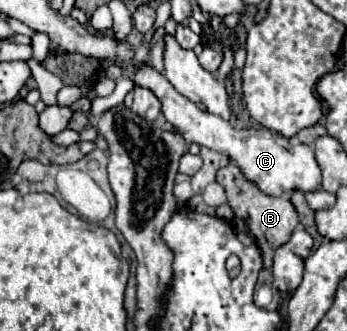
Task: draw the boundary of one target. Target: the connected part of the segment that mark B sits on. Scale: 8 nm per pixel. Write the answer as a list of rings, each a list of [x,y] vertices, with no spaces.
[[[232,162],[218,170],[216,182],[224,186],[224,190],[226,190],[226,202],[228,202],[230,208],[234,210],[234,216],[236,216],[236,218],[242,218],[242,220],[250,226],[250,230],[254,232],[254,236],[256,236],[256,240],[258,240],[258,246],[260,246],[260,250],[262,250],[262,256],[264,256],[264,268],[270,270],[270,268],[272,268],[274,250],[276,250],[278,246],[282,246],[284,242],[288,242],[290,232],[292,232],[292,230],[296,228],[296,224],[298,224],[298,214],[296,214],[294,206],[292,206],[290,200],[284,198],[284,196],[276,198],[276,196],[268,196],[268,194],[260,192],[252,182],[248,182],[248,180],[244,178],[244,174],[240,172],[240,168],[234,166]]]

